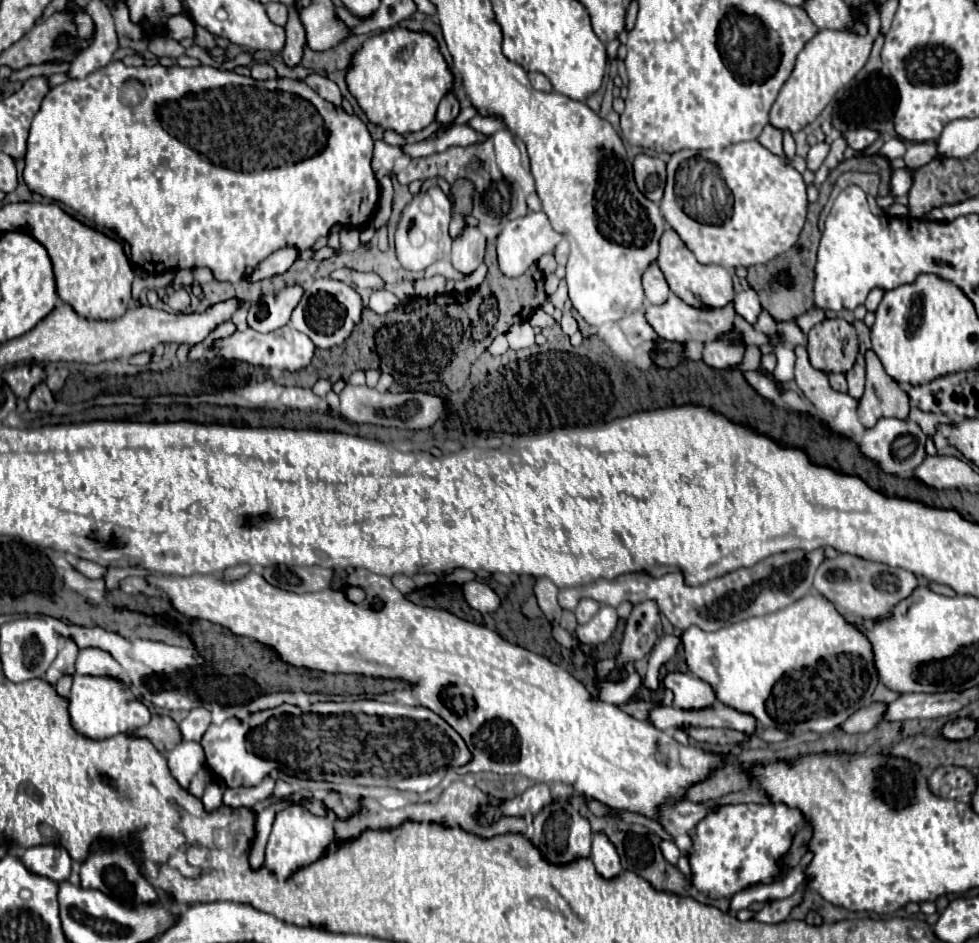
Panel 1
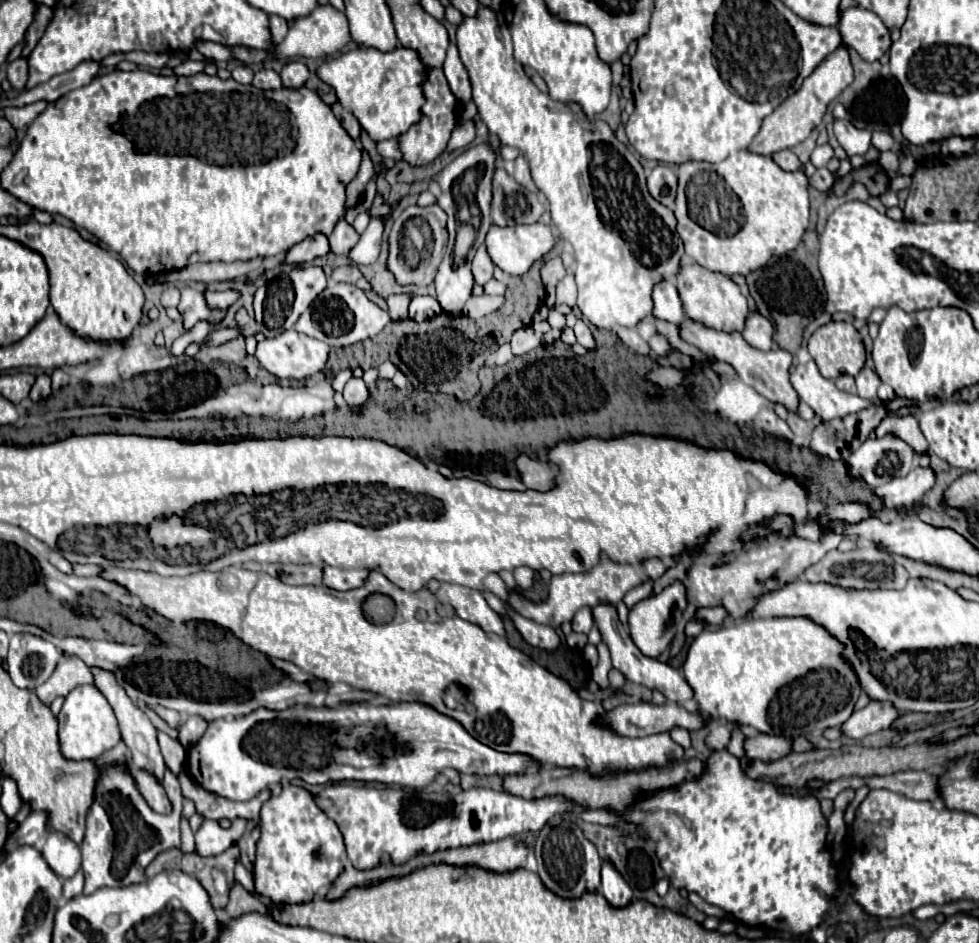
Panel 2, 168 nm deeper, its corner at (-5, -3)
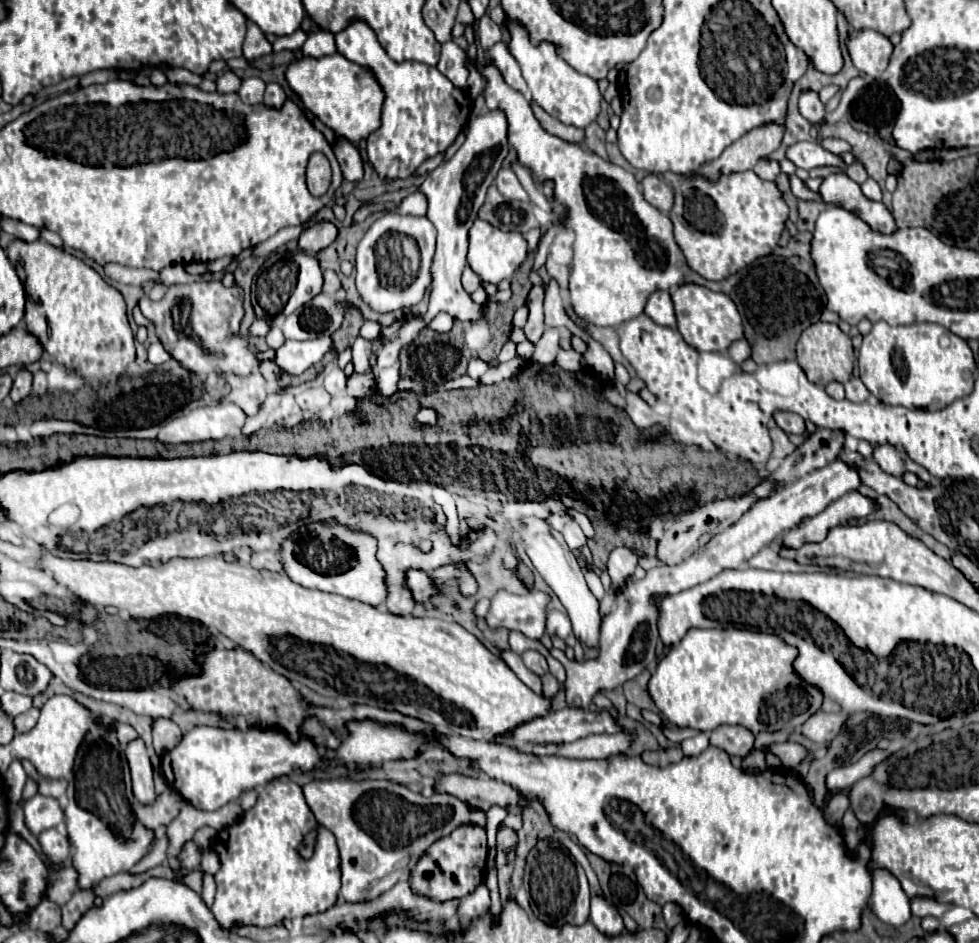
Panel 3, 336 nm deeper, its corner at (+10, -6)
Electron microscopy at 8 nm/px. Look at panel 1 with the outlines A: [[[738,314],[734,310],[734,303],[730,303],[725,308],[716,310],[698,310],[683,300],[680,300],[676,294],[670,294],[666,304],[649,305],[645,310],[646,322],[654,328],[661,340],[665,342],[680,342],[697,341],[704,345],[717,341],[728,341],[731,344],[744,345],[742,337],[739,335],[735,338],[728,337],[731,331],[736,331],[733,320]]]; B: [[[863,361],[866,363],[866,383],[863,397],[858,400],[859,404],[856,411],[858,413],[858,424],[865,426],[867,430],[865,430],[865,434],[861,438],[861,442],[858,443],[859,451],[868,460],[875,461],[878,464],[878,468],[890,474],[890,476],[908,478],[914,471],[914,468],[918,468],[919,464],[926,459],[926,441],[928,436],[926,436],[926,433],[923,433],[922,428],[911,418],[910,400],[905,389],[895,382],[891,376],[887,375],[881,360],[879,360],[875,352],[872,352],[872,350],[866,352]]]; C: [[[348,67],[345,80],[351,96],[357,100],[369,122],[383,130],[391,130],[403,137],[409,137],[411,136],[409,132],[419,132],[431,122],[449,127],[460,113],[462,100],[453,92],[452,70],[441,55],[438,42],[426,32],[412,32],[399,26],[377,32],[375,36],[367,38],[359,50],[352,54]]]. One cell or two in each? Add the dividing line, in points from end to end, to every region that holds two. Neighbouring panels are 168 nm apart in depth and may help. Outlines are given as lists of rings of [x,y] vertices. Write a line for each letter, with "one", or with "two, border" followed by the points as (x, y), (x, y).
A: one
B: two, border (910, 418), (900, 419), (898, 417), (883, 416), (867, 429)
C: two, border (452, 91), (448, 91), (440, 99), (435, 113), (436, 121)

